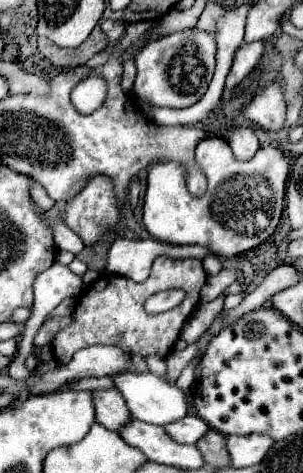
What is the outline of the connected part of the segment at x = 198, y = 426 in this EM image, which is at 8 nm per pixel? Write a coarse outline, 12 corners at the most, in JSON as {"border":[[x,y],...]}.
{"border":[[186,415],[164,429],[174,441],[190,445],[208,431],[200,417]]}

